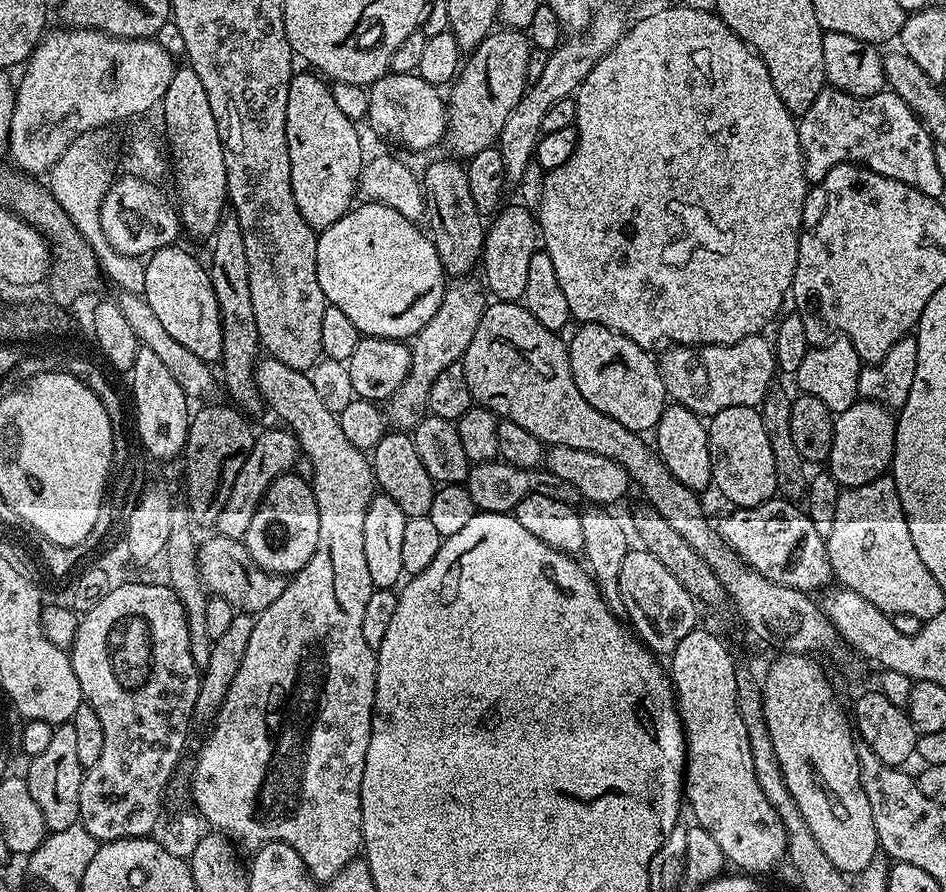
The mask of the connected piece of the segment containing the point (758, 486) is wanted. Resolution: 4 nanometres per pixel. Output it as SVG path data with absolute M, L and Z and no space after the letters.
M730 406L707 421L710 462L712 463L712 484L736 508L756 508L759 504L773 499L777 495L776 467L774 450L770 450L770 438L762 422L760 412L746 406Z

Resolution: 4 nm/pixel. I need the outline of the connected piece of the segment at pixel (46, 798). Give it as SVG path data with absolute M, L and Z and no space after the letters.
M72 723L55 725L54 738L47 750L31 757L27 763L26 779L48 820L49 833L74 826L80 819L80 791L86 769L78 762L76 731Z

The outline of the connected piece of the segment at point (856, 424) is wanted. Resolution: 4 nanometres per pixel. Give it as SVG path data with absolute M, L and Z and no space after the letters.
M857 399L850 410L839 413L833 422L833 445L826 461L827 471L831 472L841 489L866 486L866 482L874 482L885 475L892 467L892 455L896 449L896 416L889 409L869 400Z

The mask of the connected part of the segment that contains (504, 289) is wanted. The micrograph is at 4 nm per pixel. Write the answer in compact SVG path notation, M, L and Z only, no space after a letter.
M512 204L509 208L501 207L491 217L484 233L484 268L483 283L488 283L487 291L493 292L500 302L516 302L526 290L526 273L530 271L530 258L538 251L538 220L520 204Z

